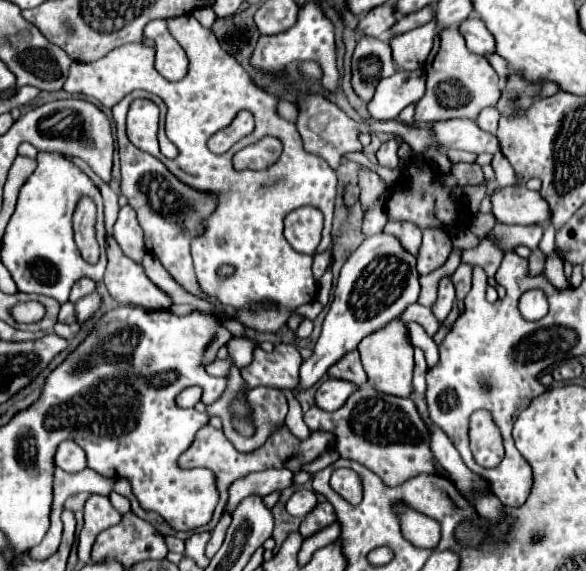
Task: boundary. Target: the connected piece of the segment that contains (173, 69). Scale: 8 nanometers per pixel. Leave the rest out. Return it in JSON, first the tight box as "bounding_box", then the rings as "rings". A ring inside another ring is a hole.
{"bounding_box":[144,20,188,82],"rings":[[[154,20],[144,28],[144,36],[154,40],[156,48],[156,70],[170,82],[182,80],[188,72],[188,58],[182,46],[170,36],[166,20]]]}

